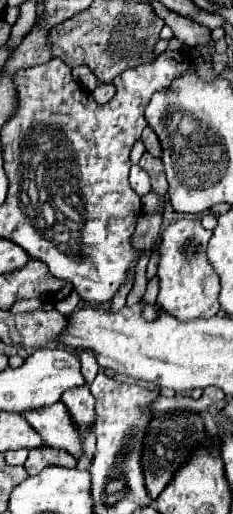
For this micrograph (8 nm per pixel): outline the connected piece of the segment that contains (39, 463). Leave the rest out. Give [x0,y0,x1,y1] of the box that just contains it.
[25,447,77,475]

